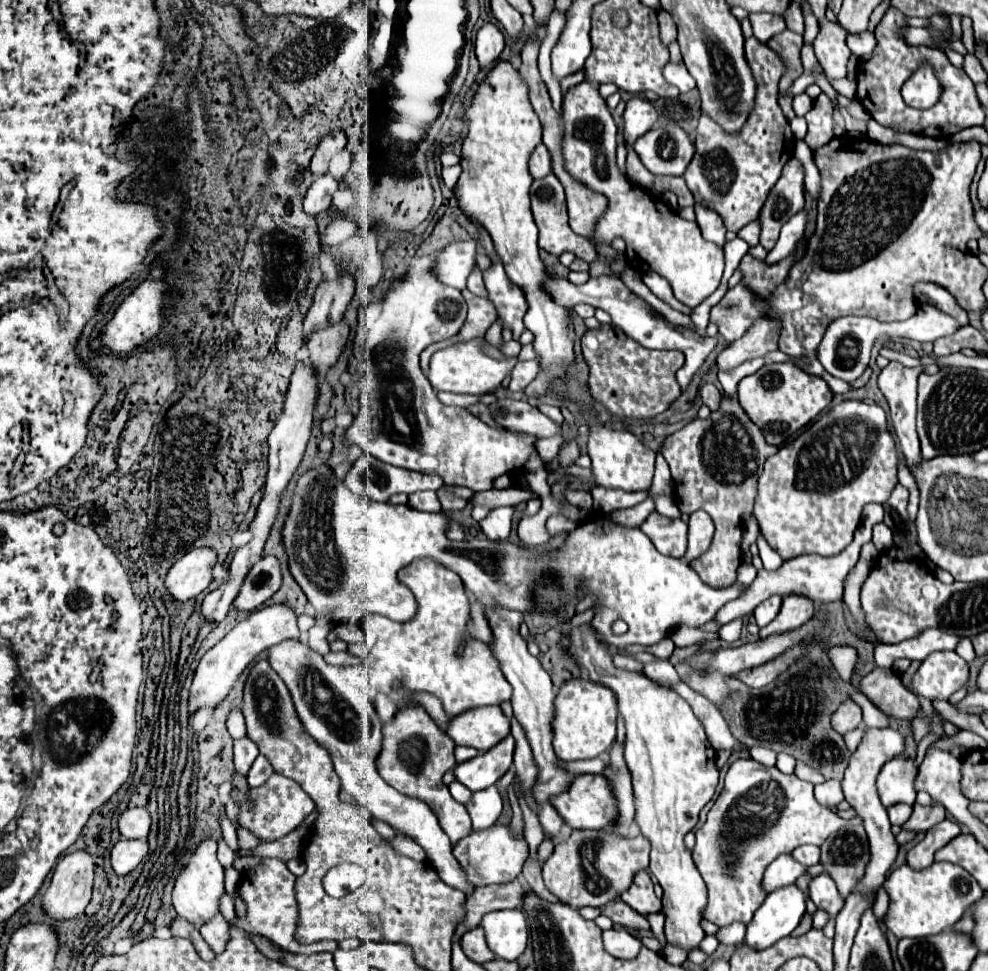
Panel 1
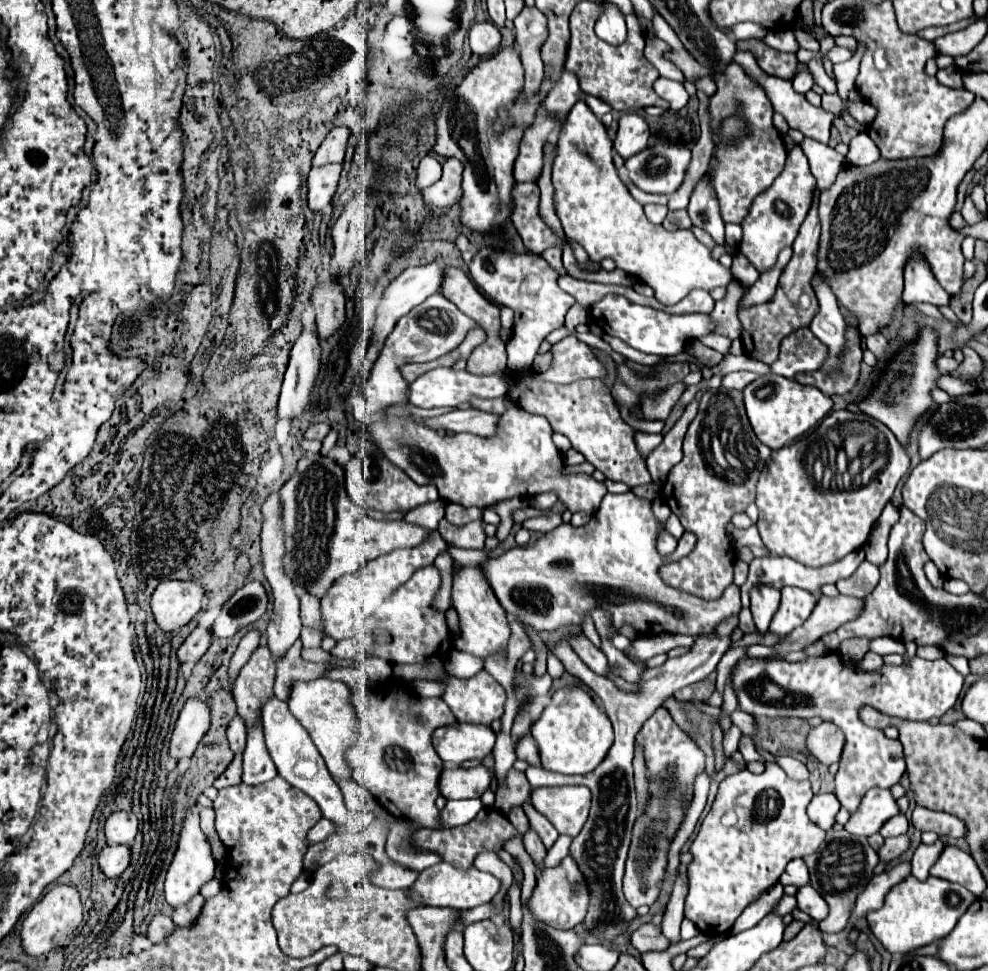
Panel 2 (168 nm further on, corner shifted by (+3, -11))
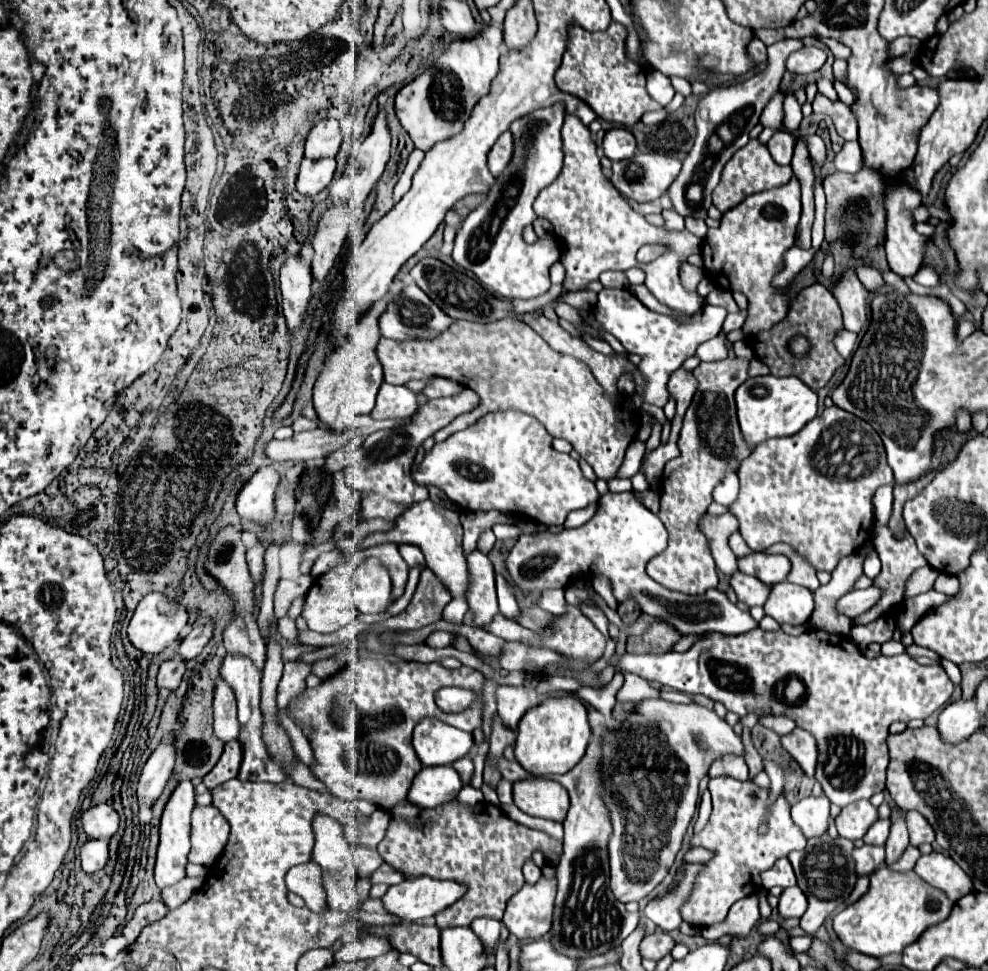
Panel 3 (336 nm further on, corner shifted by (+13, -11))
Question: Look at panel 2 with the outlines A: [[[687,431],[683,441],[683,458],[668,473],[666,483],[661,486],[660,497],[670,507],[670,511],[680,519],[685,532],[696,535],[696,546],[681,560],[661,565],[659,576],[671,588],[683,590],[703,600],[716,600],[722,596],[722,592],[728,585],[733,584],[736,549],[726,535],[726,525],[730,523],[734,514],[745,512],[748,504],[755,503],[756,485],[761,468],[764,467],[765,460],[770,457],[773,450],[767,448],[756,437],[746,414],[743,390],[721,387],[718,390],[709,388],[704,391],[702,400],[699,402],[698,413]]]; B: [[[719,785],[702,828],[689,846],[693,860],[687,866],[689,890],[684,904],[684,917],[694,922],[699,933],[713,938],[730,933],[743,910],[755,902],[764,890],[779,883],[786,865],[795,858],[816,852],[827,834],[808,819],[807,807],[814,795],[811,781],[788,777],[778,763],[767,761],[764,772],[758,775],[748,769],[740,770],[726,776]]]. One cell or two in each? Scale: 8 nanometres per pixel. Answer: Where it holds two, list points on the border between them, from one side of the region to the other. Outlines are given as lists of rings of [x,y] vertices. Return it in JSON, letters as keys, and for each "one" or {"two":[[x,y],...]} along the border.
{"A":"one","B":"one"}

